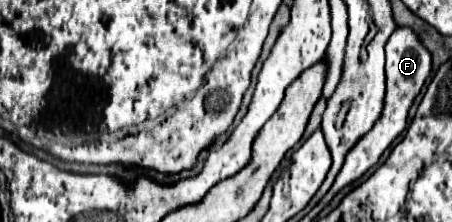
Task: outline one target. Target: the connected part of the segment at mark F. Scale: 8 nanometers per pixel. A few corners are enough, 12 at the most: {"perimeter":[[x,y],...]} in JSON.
{"perimeter":[[410,28],[386,44],[384,110],[346,154],[336,192],[358,180],[406,128],[432,68]]}

